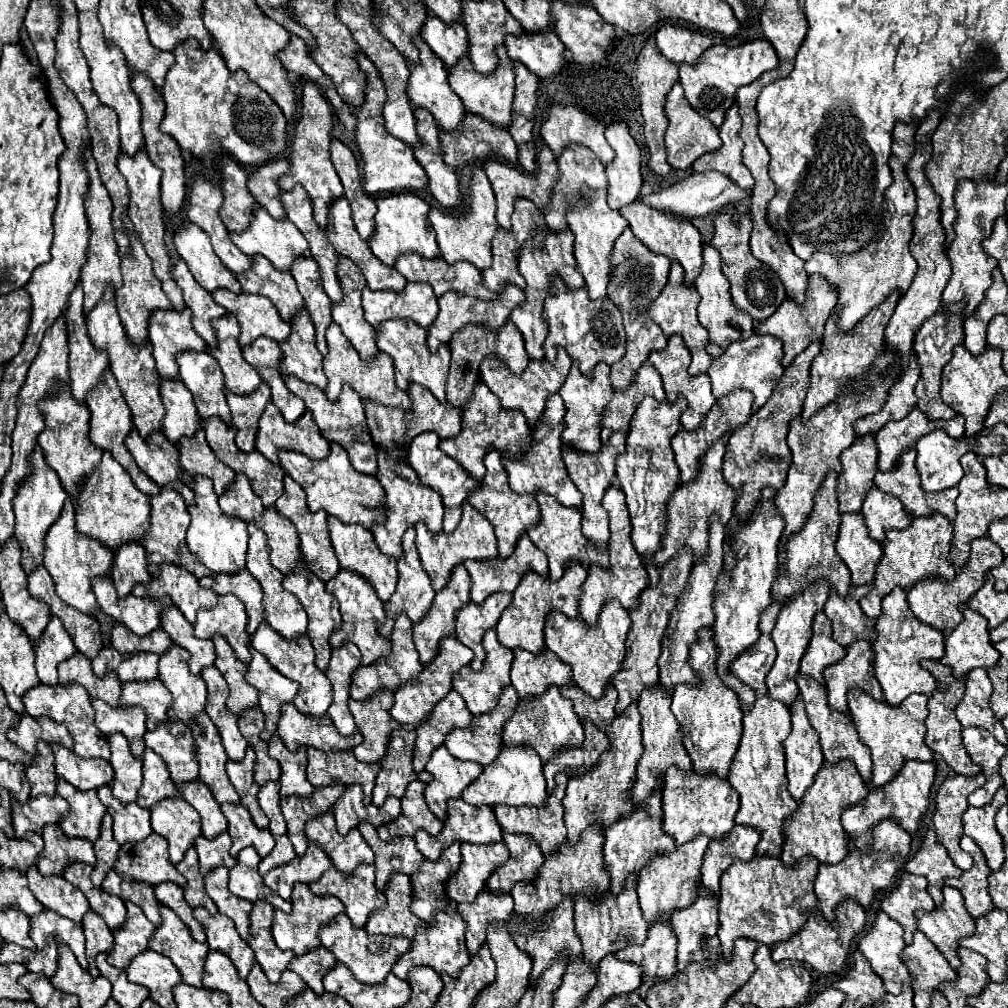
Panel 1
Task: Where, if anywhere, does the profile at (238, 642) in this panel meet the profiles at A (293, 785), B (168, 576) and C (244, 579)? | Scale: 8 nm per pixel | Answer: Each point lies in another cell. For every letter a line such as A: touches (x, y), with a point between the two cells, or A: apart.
A: apart
B: touches (204, 608)
C: touches (243, 607)

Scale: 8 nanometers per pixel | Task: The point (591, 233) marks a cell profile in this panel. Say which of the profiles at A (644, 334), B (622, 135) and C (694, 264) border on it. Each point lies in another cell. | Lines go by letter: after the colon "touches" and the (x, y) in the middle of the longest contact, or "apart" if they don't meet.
A: touches (610, 259)
B: touches (607, 202)
C: touches (624, 218)

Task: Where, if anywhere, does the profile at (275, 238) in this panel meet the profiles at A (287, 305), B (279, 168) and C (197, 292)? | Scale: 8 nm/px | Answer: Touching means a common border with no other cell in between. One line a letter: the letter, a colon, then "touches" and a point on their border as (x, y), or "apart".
A: touches (270, 262)
B: touches (270, 214)
C: apart

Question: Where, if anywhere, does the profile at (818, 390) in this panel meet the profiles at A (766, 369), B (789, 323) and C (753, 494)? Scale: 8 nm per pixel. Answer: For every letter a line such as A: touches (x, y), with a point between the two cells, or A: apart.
A: apart
B: touches (824, 325)
C: touches (808, 377)

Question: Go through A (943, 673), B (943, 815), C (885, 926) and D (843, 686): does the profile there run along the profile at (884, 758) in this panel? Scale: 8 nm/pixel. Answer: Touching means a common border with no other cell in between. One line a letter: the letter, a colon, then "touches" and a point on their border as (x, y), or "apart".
A: touches (925, 726)
B: apart
C: apart
D: touches (864, 692)

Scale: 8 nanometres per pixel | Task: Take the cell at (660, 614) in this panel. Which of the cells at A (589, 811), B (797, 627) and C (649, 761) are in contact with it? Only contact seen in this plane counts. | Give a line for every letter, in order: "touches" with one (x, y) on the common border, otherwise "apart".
A: touches (626, 707)
B: apart
C: touches (644, 689)

